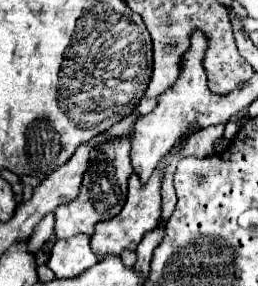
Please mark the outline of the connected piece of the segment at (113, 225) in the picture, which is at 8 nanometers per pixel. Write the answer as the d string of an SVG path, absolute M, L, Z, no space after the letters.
M168 155L162 159L160 167L152 173L150 181L144 187L140 185L140 179L136 175L132 175L128 181L128 197L126 197L126 203L124 203L122 211L118 213L118 217L96 225L96 233L90 241L90 245L92 245L92 251L96 253L98 261L102 261L110 255L118 257L124 249L134 251L138 247L138 243L142 241L142 237L146 233L150 233L152 229L156 229L158 217L160 217L160 173L162 173L162 165L166 165L166 163L168 163Z

